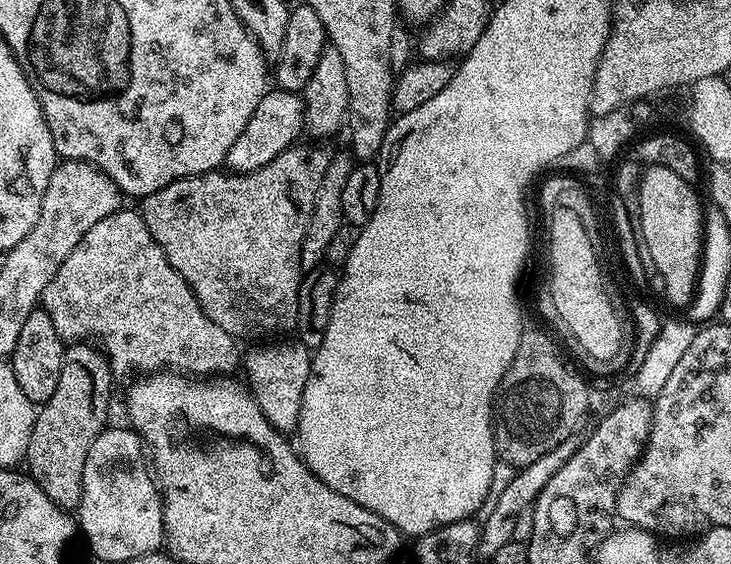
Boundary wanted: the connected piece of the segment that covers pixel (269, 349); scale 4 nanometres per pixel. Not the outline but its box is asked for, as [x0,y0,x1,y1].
[242,340,312,434]

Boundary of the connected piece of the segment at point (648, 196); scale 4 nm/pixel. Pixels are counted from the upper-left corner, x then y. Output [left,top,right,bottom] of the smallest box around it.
[640,166,705,310]

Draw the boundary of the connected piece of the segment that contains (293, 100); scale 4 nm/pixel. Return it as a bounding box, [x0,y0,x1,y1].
[224,90,305,172]

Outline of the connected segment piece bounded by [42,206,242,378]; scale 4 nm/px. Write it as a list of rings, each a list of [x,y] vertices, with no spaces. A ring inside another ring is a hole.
[[[128,206],[121,207],[119,212],[102,218],[102,222],[98,222],[96,225],[90,226],[90,230],[86,230],[82,242],[78,242],[78,246],[74,246],[74,250],[70,250],[70,258],[66,258],[66,262],[62,262],[62,266],[58,266],[58,274],[46,286],[42,297],[42,308],[43,311],[50,314],[54,330],[59,334],[61,340],[65,342],[88,342],[93,339],[91,336],[97,336],[100,339],[98,341],[99,347],[108,357],[112,371],[117,377],[128,375],[131,377],[133,374],[175,370],[193,378],[216,378],[221,374],[232,374],[232,371],[235,368],[237,370],[242,360],[241,349],[236,349],[238,347],[237,341],[230,334],[226,334],[226,330],[222,330],[222,326],[218,326],[214,322],[210,322],[210,318],[206,318],[198,298],[192,293],[190,286],[182,278],[182,274],[178,274],[178,270],[174,270],[174,266],[170,266],[162,246],[158,246],[158,242],[154,242],[154,238],[150,234],[150,230],[146,230],[146,222],[140,217],[139,211],[132,209],[131,212]]]

